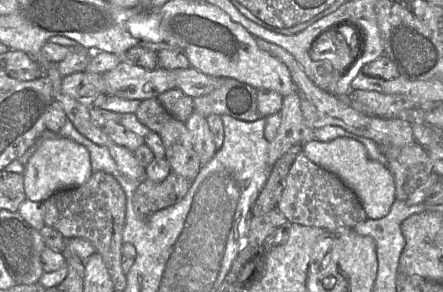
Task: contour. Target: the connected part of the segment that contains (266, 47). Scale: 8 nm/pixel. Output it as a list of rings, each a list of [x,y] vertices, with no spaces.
[[[255,37],[255,41],[261,50],[266,51],[272,56],[276,57],[288,68],[291,78],[295,84],[295,91],[297,91],[299,95],[303,116],[308,126],[312,129],[318,129],[326,125],[340,126],[356,135],[364,136],[373,140],[379,146],[406,146],[415,141],[410,121],[397,117],[383,118],[371,116],[357,111],[344,99],[340,99],[335,95],[329,94],[316,86],[306,75],[293,55],[291,55],[284,48],[258,37]]]

